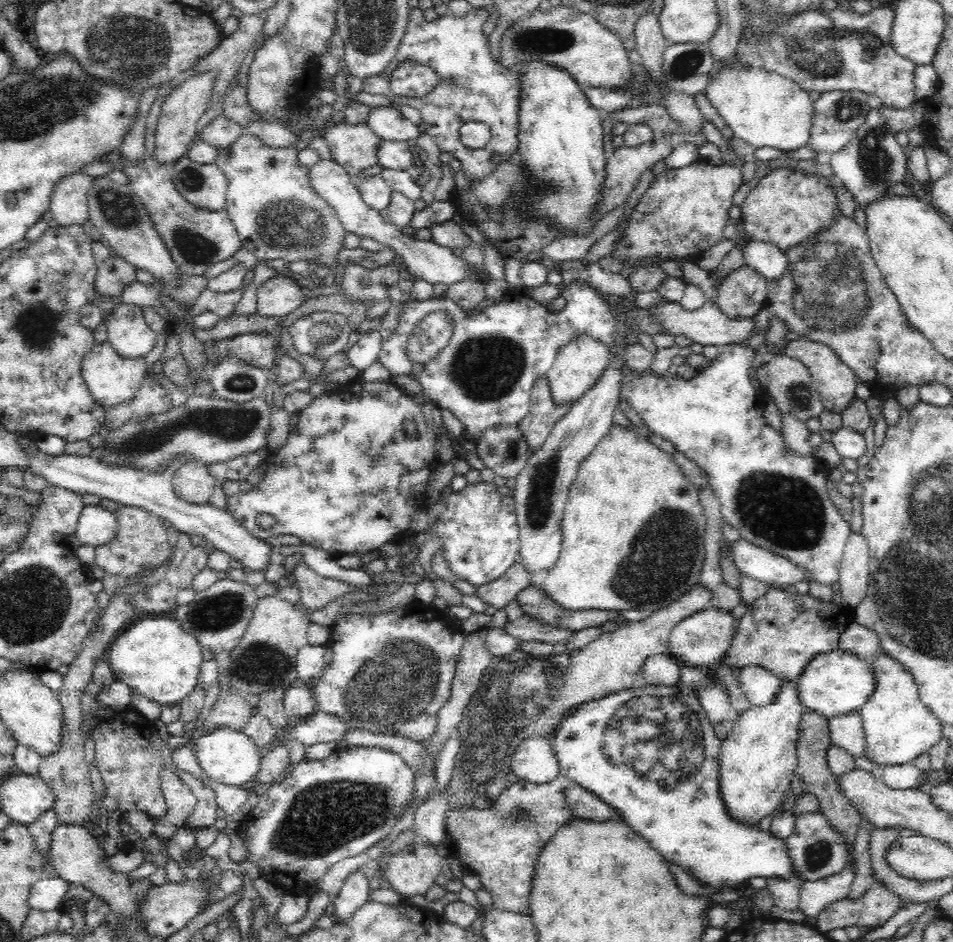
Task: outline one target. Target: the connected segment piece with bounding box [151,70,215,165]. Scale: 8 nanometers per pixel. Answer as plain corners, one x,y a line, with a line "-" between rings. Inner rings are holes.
213,70
202,72
202,74
192,74
165,98
154,133
155,149
151,154
159,163
171,165
187,154
192,141
198,136
196,122
209,108
214,81

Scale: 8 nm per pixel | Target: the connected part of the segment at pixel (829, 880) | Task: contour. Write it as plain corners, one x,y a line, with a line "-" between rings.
846,864
839,874
816,881
800,883
799,910
809,921
820,915
820,912
833,902
846,899
856,876
855,864

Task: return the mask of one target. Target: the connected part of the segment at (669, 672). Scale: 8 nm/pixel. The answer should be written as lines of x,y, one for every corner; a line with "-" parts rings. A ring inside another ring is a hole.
671,655
650,656
641,666
641,683
646,685
673,685
680,678
682,664

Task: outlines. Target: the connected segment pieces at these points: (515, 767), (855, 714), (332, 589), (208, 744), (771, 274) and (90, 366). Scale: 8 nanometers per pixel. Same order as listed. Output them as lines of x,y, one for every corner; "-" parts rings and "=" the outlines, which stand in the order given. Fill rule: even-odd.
544,737
525,738
511,758
511,772
520,780
544,784
559,775
559,764
550,741
=
852,711
828,719
831,744
843,748
848,754
865,755
865,736
859,711
=
310,565
296,566
291,577
297,581
300,602
309,612
324,608
343,594
356,592
354,585
327,577
321,578
310,569
=
218,727
210,732
203,732
195,736
194,754
196,755
200,768
208,776
228,786
250,787
252,780
256,776
262,760
262,750
256,743
245,735
245,731
236,732
228,727
=
756,240
741,245
745,265
752,267
768,282
778,280
787,272
785,254
776,245
=
107,340
101,343
96,342
92,350
87,352
81,367
81,374
92,397
104,411
108,411
116,404
128,402
136,395
147,378
147,363
145,357
120,357

